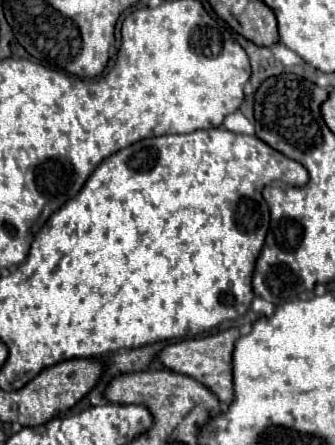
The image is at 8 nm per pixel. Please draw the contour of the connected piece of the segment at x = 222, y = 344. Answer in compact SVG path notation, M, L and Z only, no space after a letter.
M236 327L220 331L216 335L208 335L202 339L186 339L186 341L178 341L172 345L166 345L158 357L160 361L182 375L188 375L196 381L200 381L202 385L206 385L212 393L216 393L216 397L220 399L222 407L228 409L230 401L234 401L234 375L232 375L232 353L234 353L234 345L240 337L240 331Z

